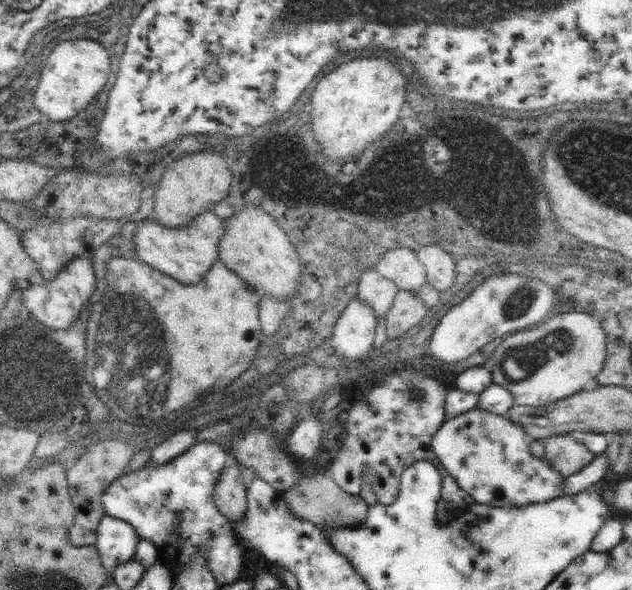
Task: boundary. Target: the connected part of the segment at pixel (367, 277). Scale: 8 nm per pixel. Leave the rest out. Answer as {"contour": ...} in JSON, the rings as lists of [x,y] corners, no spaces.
{"contour":[[[370,268],[360,276],[356,300],[372,306],[374,318],[380,320],[380,318],[386,318],[386,312],[390,310],[396,294],[398,294],[396,284],[380,276],[374,268]]]}

